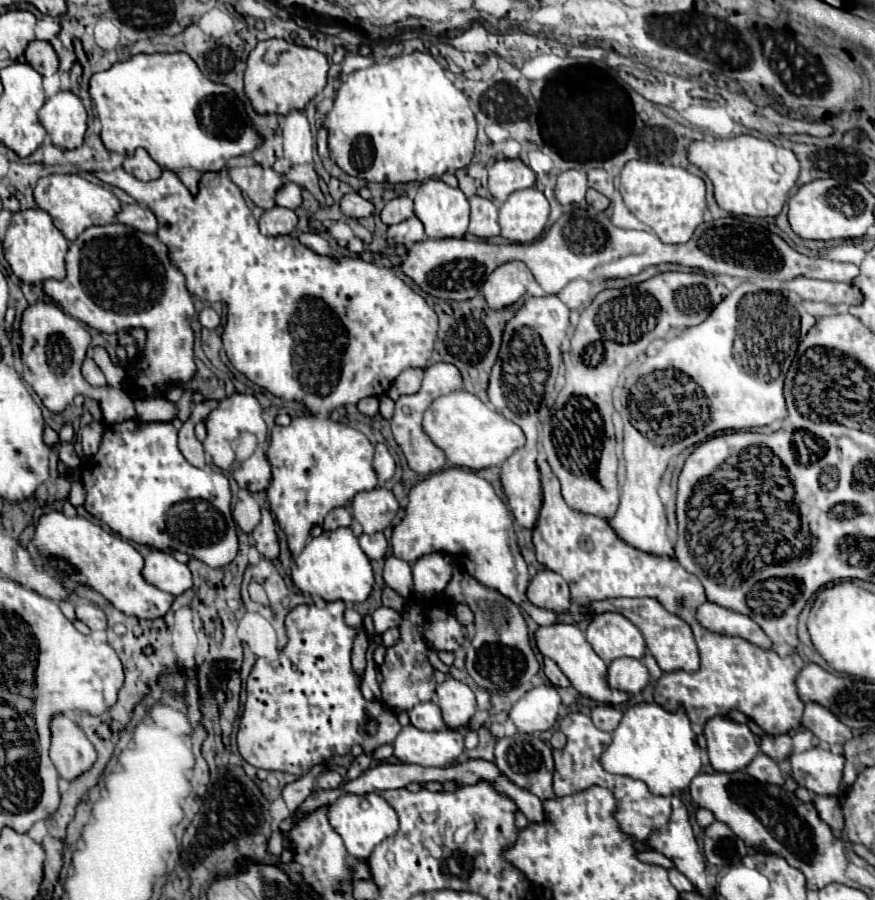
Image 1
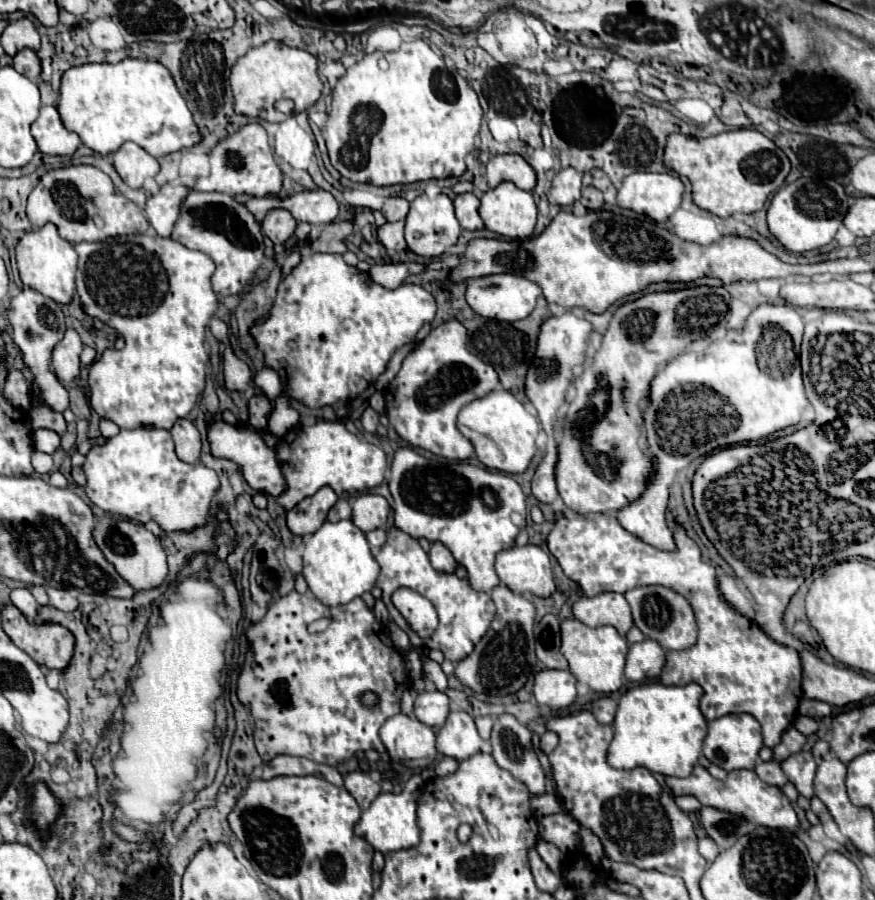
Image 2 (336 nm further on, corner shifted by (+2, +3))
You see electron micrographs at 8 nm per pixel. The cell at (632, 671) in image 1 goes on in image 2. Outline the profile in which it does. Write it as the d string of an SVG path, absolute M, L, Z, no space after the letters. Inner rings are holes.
M647 638L643 642L631 644L625 664L625 674L631 682L657 678L663 666L665 666L665 650L657 640Z

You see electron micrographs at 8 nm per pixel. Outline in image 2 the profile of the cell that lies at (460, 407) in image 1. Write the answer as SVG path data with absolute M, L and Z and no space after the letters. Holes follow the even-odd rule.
M507 390L489 392L485 398L473 400L459 412L459 430L475 444L477 458L493 470L507 474L521 474L529 468L535 456L535 440L539 434L539 422L525 406Z

